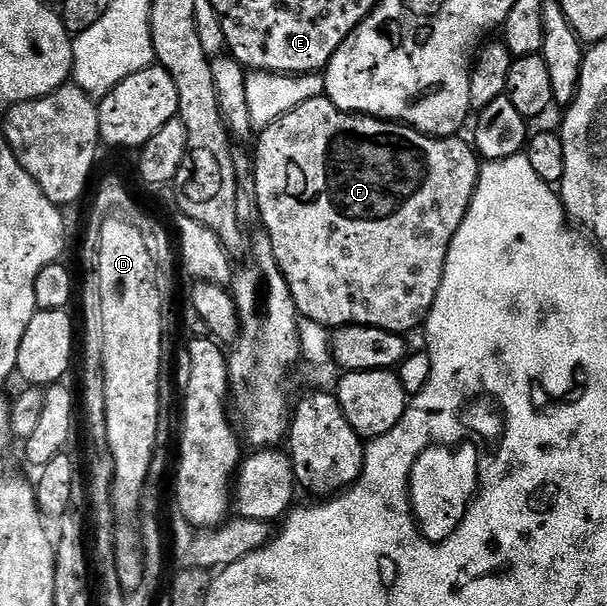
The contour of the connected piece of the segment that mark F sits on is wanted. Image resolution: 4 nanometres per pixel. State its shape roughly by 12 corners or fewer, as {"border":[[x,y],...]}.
{"border":[[308,99],[257,134],[294,308],[406,335],[478,186],[461,136]]}

